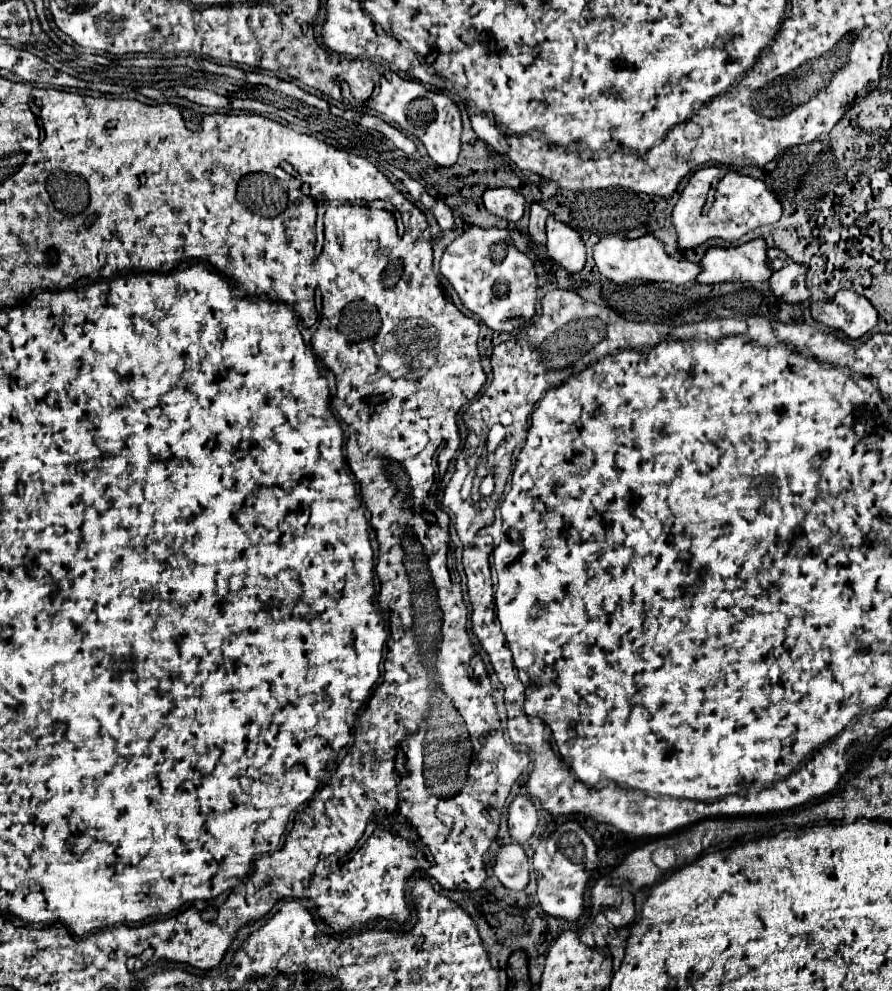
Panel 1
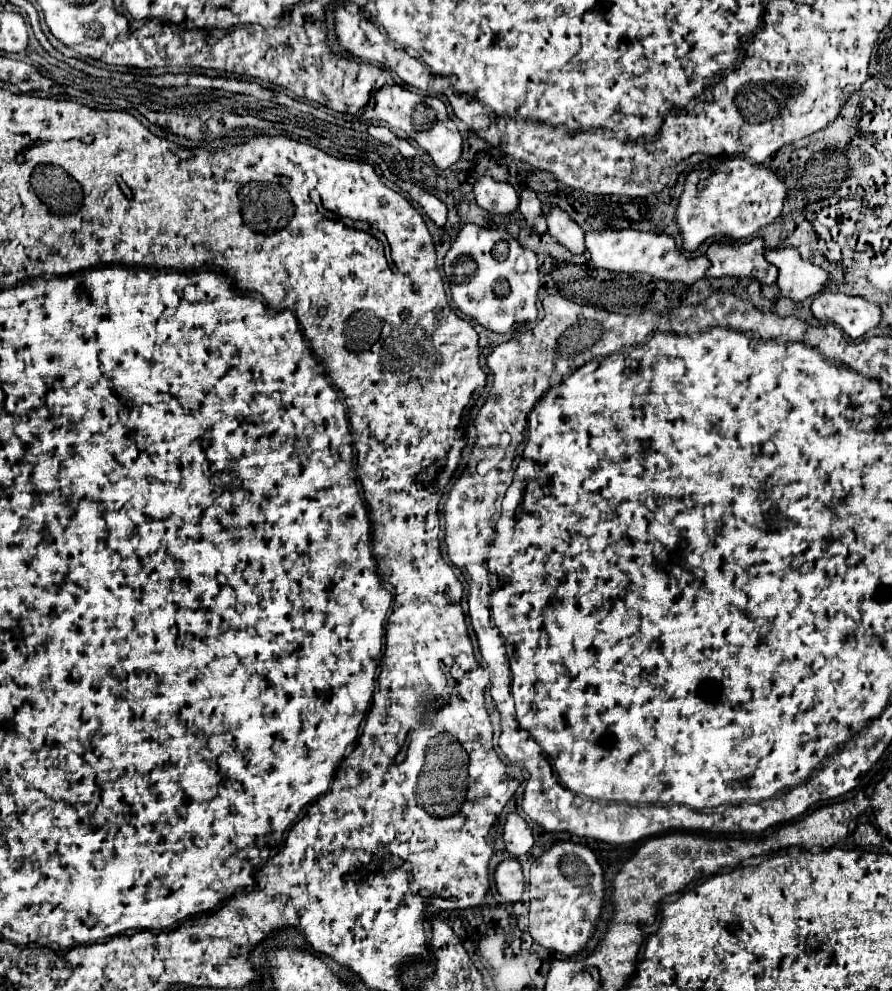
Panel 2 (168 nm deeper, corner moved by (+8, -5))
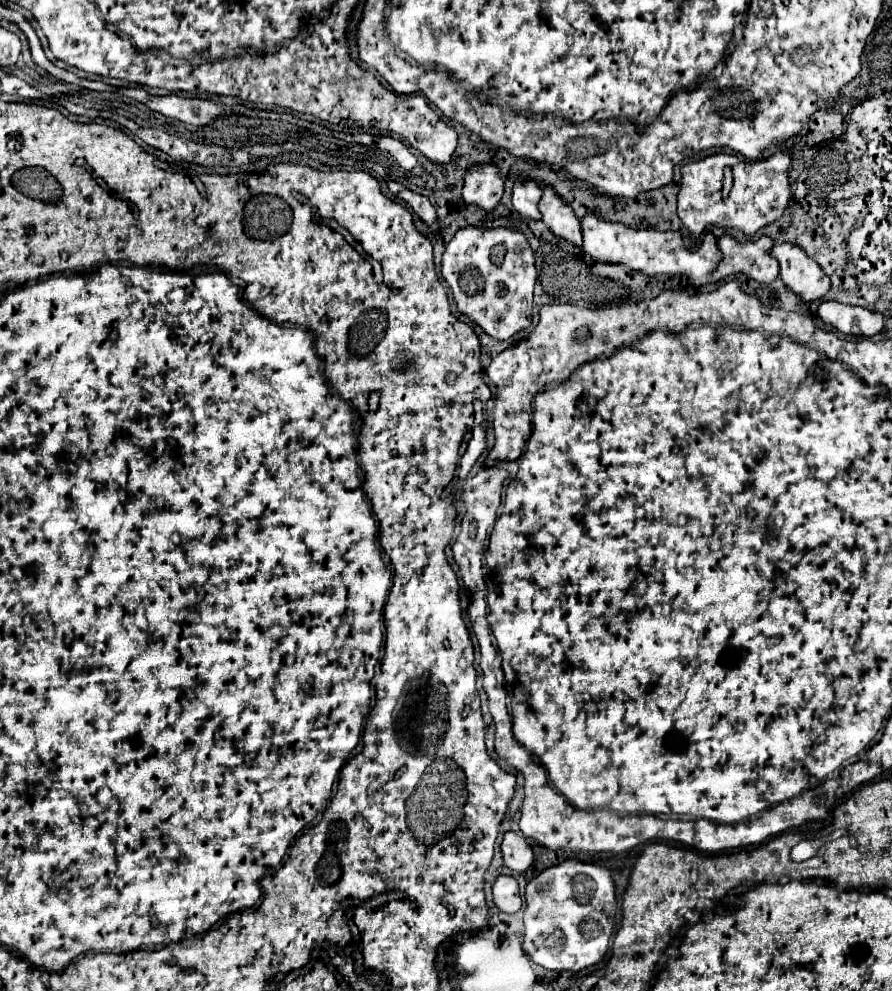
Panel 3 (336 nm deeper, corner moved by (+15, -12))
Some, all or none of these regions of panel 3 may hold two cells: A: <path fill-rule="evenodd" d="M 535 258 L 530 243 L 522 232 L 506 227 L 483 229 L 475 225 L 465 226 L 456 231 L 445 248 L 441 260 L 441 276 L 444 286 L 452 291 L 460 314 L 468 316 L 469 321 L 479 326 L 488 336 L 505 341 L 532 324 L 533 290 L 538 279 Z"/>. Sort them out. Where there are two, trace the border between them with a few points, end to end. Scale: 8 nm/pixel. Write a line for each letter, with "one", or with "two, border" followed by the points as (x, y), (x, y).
A: one

